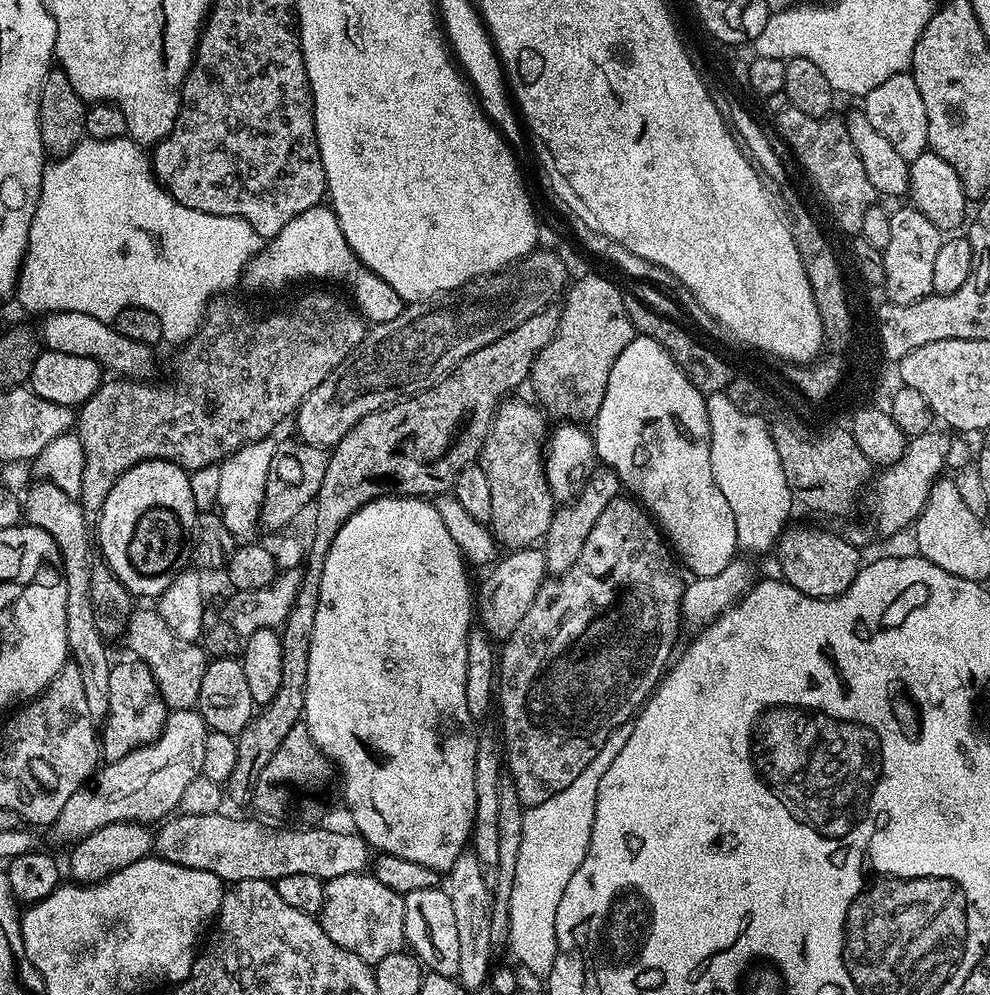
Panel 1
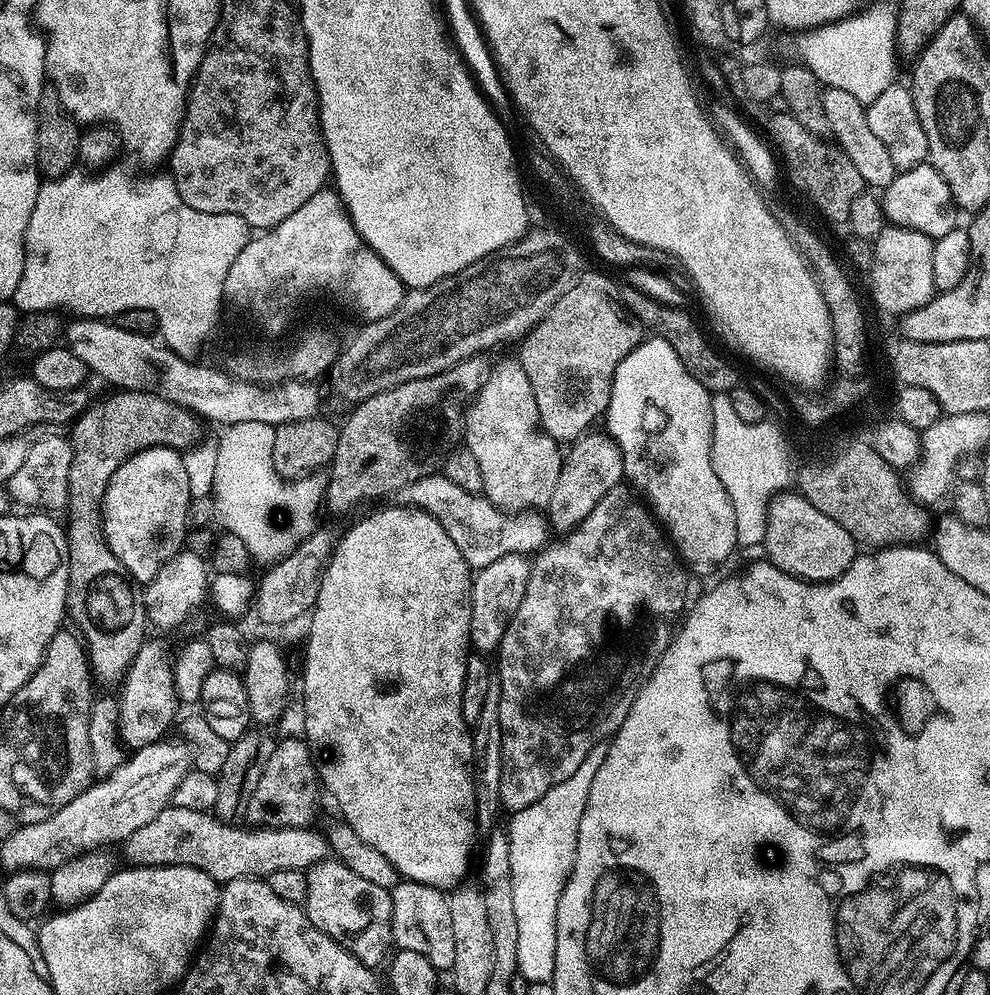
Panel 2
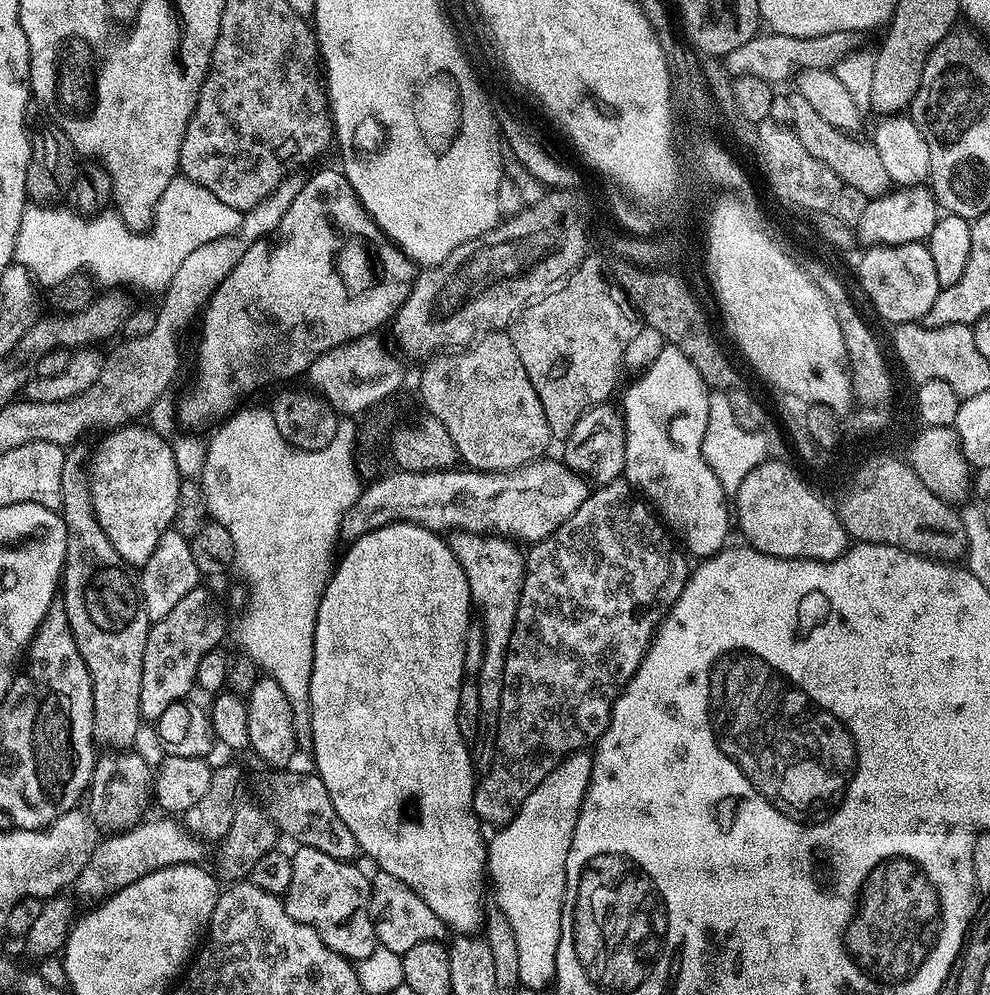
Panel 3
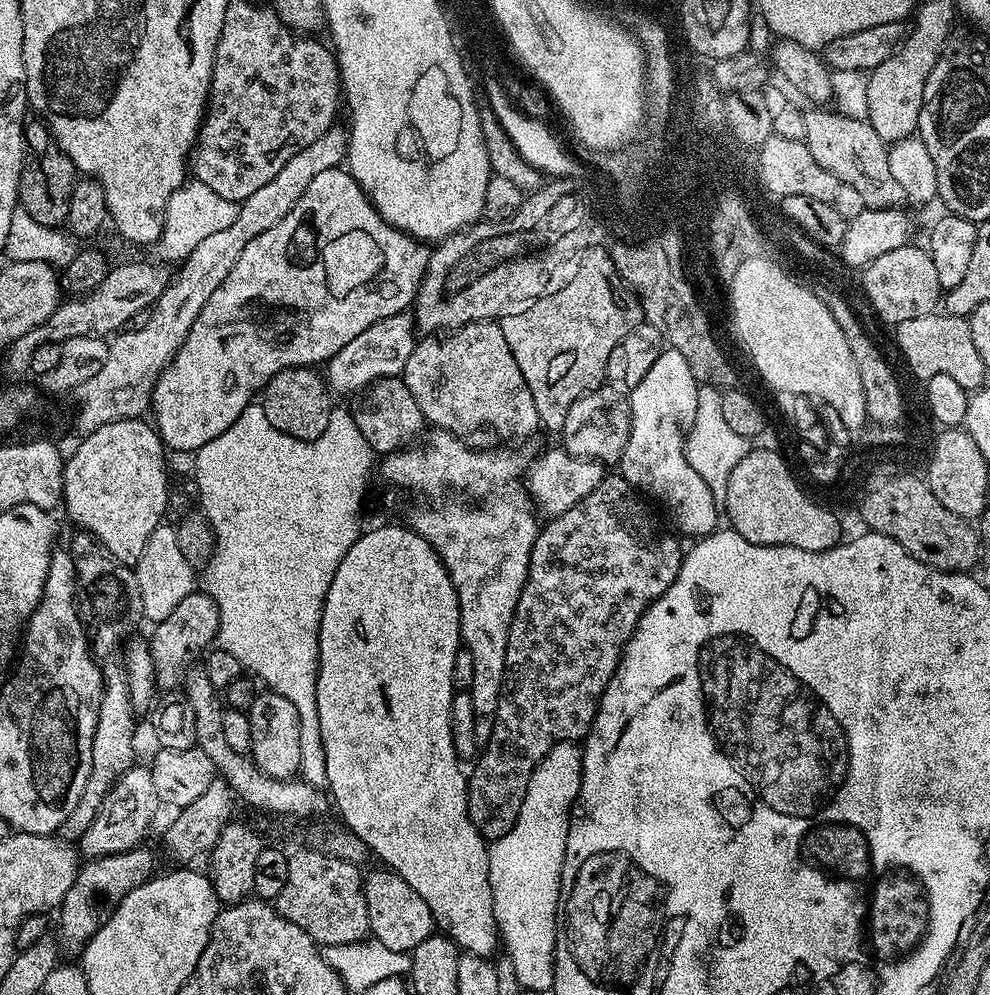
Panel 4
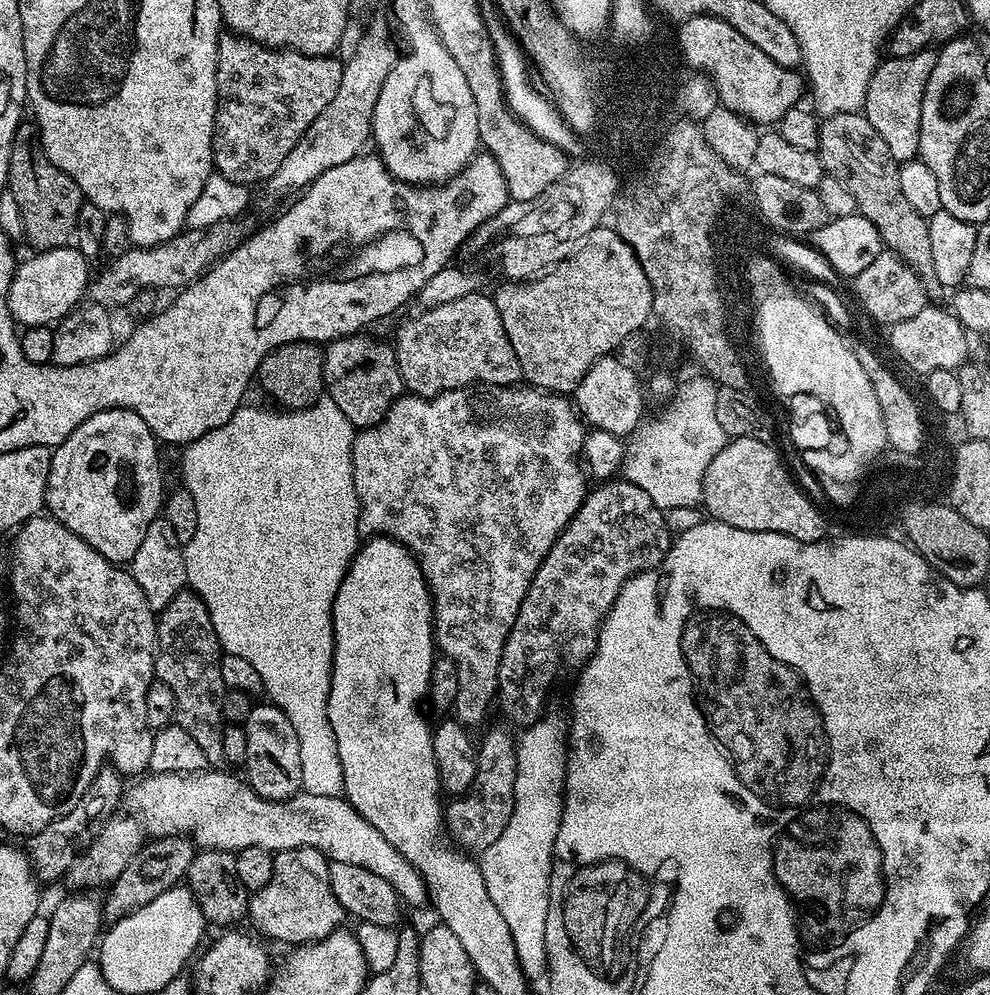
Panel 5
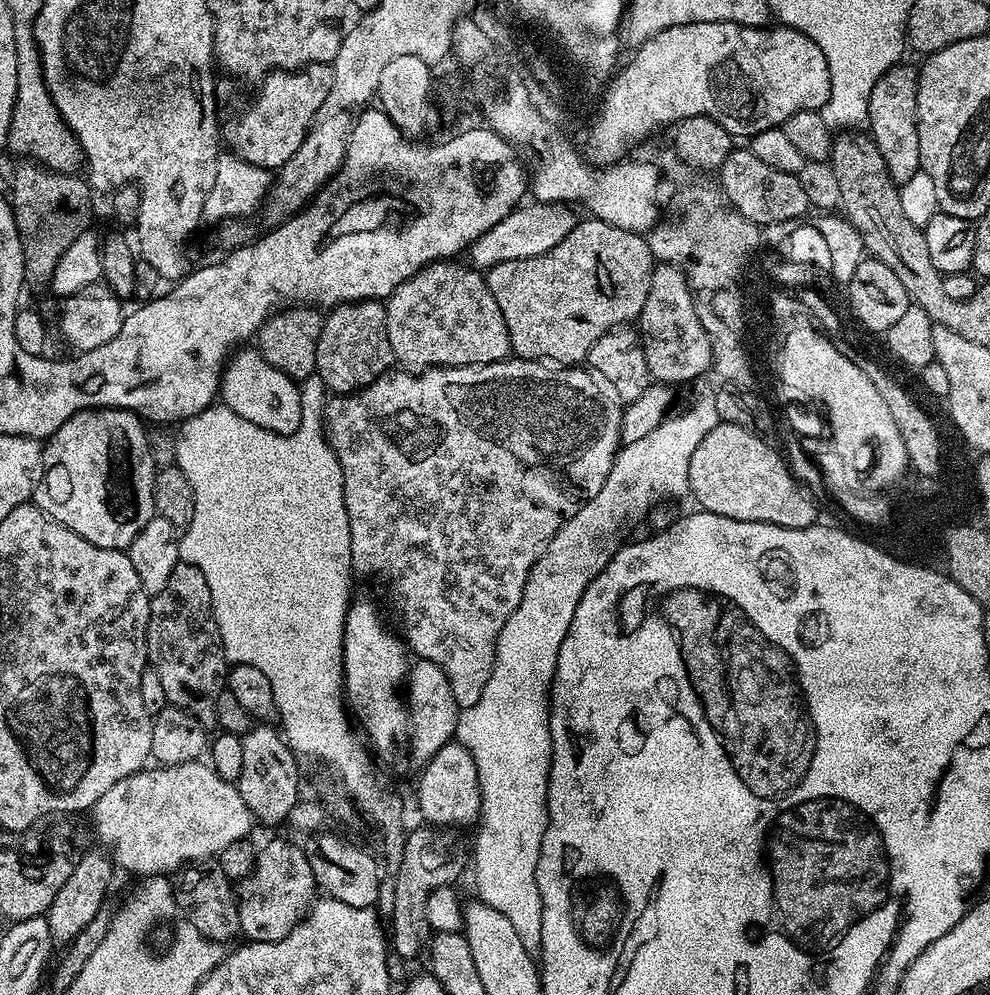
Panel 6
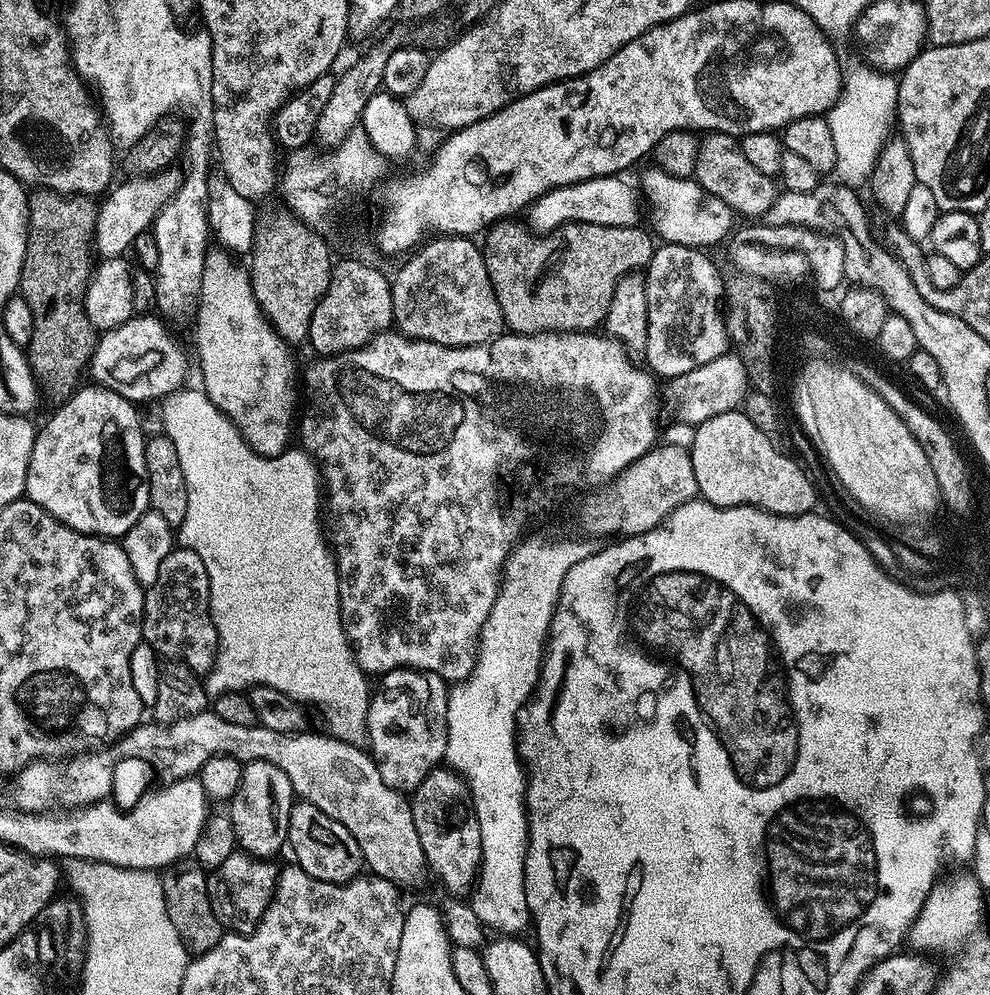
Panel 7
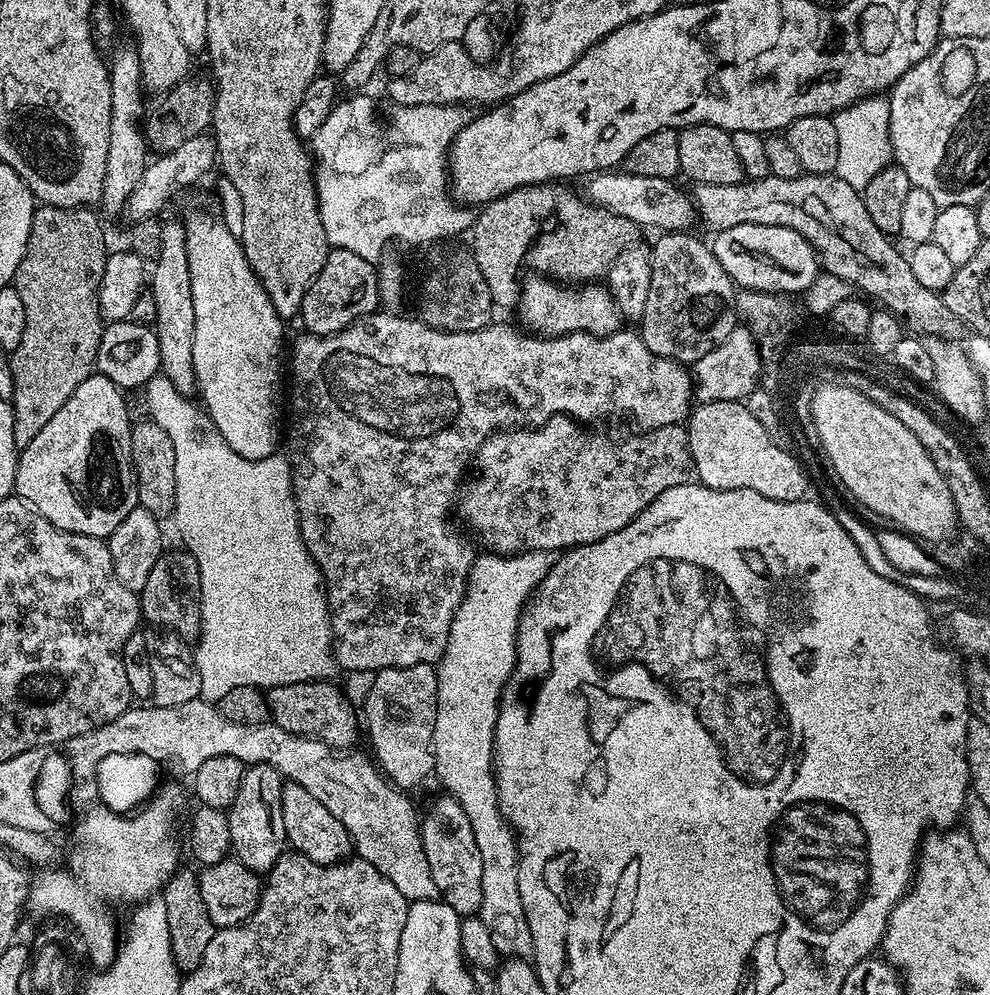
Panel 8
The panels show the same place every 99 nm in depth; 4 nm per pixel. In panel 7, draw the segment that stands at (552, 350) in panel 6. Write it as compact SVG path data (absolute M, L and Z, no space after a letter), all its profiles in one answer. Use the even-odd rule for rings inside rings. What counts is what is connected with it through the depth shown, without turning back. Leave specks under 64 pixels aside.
M497 222L487 229L482 251L504 323L521 336L599 329L620 280L647 269L652 260L653 237L647 231L644 233L640 226L569 224L562 232L561 249L544 244L537 250L532 264L527 264L524 255L536 248L533 237L523 227L508 223L512 222ZM543 276L544 288L536 288Z

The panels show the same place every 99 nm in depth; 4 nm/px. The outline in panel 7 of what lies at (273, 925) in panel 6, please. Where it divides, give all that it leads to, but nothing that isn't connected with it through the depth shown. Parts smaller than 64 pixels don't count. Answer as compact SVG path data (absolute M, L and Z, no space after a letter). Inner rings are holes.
M237 850L222 862L222 866L208 872L208 893L214 906L214 914L218 914L225 929L237 936L248 936L263 920L266 910L276 895L278 868L268 858L257 858L243 850Z

